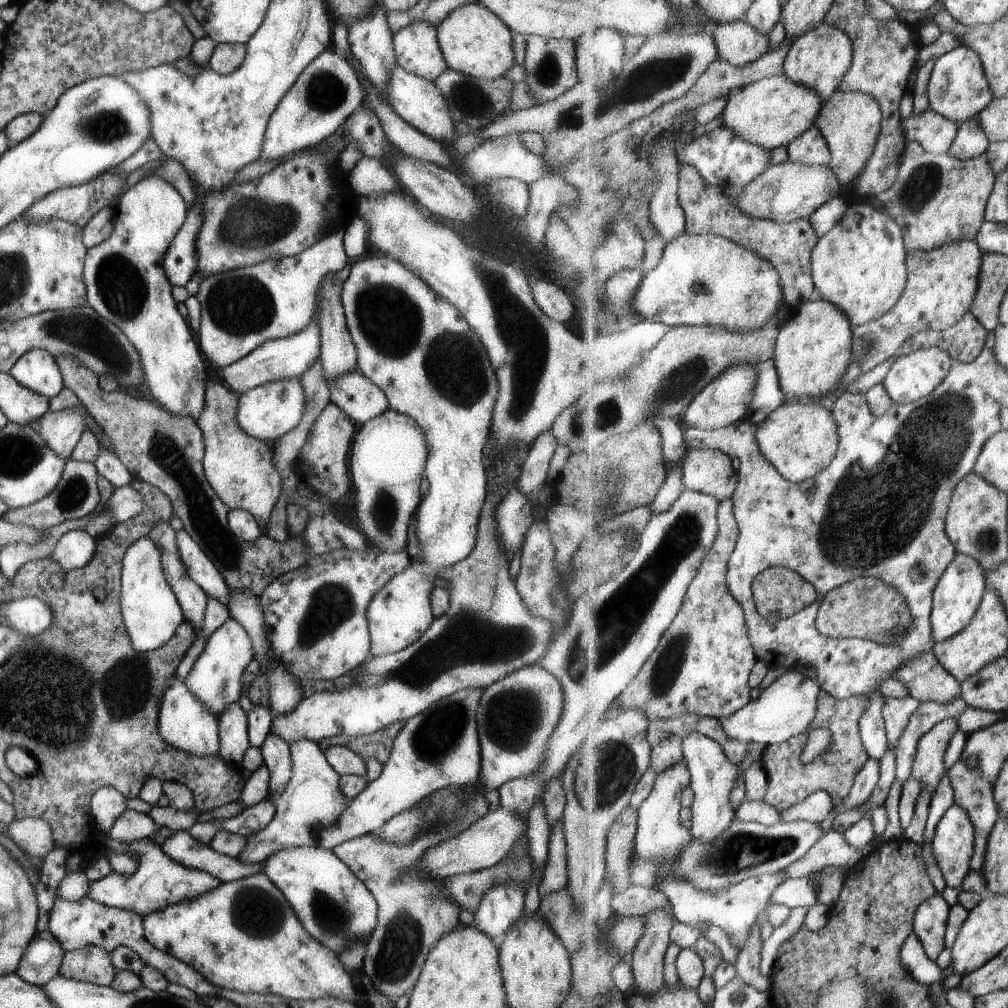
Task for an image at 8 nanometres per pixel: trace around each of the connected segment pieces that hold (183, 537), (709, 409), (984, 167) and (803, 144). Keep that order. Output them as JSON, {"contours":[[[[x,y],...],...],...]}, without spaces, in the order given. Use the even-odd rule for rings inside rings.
{"contours":[[[[183,529],[176,532],[176,545],[187,576],[205,593],[207,599],[215,599],[227,609],[230,592],[215,565]]],[[[753,364],[733,365],[724,370],[715,380],[702,390],[701,394],[686,408],[680,421],[686,426],[705,430],[722,429],[734,422],[747,418],[751,401],[758,385],[758,374]]],[[[925,153],[917,158],[904,156],[898,168],[894,185],[885,192],[875,195],[874,207],[895,219],[903,230],[908,254],[913,251],[932,251],[955,241],[975,241],[983,223],[986,221],[986,208],[990,200],[997,174],[989,166],[986,154],[963,161],[949,153]]],[[[810,128],[788,147],[789,161],[803,165],[830,166],[832,159],[830,146],[817,128]]]]}

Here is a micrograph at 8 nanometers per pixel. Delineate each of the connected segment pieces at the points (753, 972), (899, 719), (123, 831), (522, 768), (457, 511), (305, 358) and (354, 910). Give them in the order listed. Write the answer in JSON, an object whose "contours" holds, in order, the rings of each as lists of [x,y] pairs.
{"contours":[[[[755,924],[748,945],[738,953],[735,965],[737,977],[759,992],[767,993],[771,988],[772,980],[770,977],[762,975],[761,972],[762,935],[763,931],[759,925]]],[[[911,695],[903,698],[886,697],[884,700],[882,715],[886,722],[888,741],[893,751],[896,752],[896,746],[900,741],[901,735],[907,728],[907,724],[910,723],[913,713],[920,707],[921,702]]],[[[125,809],[105,835],[120,841],[151,839],[159,827],[147,816],[147,813]]],[[[535,664],[518,668],[517,670],[514,670],[513,672],[506,674],[503,678],[497,679],[495,682],[488,684],[479,695],[479,700],[477,703],[475,713],[477,723],[476,727],[479,737],[479,756],[480,756],[480,769],[478,772],[477,781],[471,785],[462,786],[474,786],[477,785],[478,783],[480,785],[480,789],[477,788],[479,792],[480,790],[482,791],[483,789],[489,790],[489,788],[497,790],[504,782],[507,782],[508,780],[517,777],[523,777],[524,775],[531,775],[540,766],[540,763],[543,760],[543,753],[545,747],[547,746],[549,735],[552,733],[552,730],[555,728],[555,725],[559,720],[562,706],[563,706],[562,688],[560,687],[559,681],[551,673],[548,673],[547,670],[543,670],[543,668],[539,668]]],[[[367,256],[363,260],[359,259],[350,266],[347,278],[342,282],[342,291],[340,292],[340,301],[344,310],[347,332],[351,335],[353,344],[356,348],[356,368],[367,377],[375,386],[378,386],[388,400],[388,407],[395,412],[404,414],[412,418],[417,425],[423,429],[424,439],[427,447],[427,456],[423,471],[423,477],[428,480],[428,488],[425,496],[419,501],[416,508],[416,537],[418,540],[418,556],[415,559],[410,558],[410,562],[399,574],[393,575],[372,597],[365,609],[366,623],[368,624],[368,633],[370,636],[369,654],[373,656],[383,656],[393,654],[402,648],[415,642],[427,630],[433,620],[433,613],[429,602],[429,593],[433,587],[433,580],[438,576],[438,572],[446,566],[451,566],[457,561],[463,560],[475,546],[477,540],[477,525],[480,510],[486,496],[486,474],[485,461],[482,456],[482,448],[488,438],[490,429],[491,411],[498,391],[497,379],[494,376],[494,370],[491,368],[486,350],[477,338],[475,331],[464,321],[459,311],[451,306],[446,300],[436,295],[416,274],[395,262],[389,256]]],[[[318,286],[316,287],[316,300],[314,301],[314,314],[312,319],[294,335],[284,339],[273,339],[262,343],[254,348],[243,358],[224,366],[221,369],[221,376],[228,388],[240,395],[246,390],[251,390],[260,384],[280,381],[289,377],[299,377],[305,369],[319,356],[320,336],[318,331]]],[[[285,847],[262,861],[262,873],[283,893],[305,932],[335,954],[355,941],[367,940],[376,925],[376,902],[367,887],[333,854],[321,847]]]]}

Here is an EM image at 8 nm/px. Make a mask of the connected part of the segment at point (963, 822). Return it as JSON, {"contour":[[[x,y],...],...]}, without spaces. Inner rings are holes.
{"contour":[[[952,804],[937,823],[932,840],[934,856],[949,887],[960,888],[975,850],[975,829],[968,812]]]}

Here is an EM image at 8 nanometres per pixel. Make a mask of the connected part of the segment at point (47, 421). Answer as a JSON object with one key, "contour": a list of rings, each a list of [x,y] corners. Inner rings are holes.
{"contour":[[[63,408],[45,411],[45,414],[30,420],[28,425],[37,432],[43,442],[65,462],[86,427],[79,408]]]}

